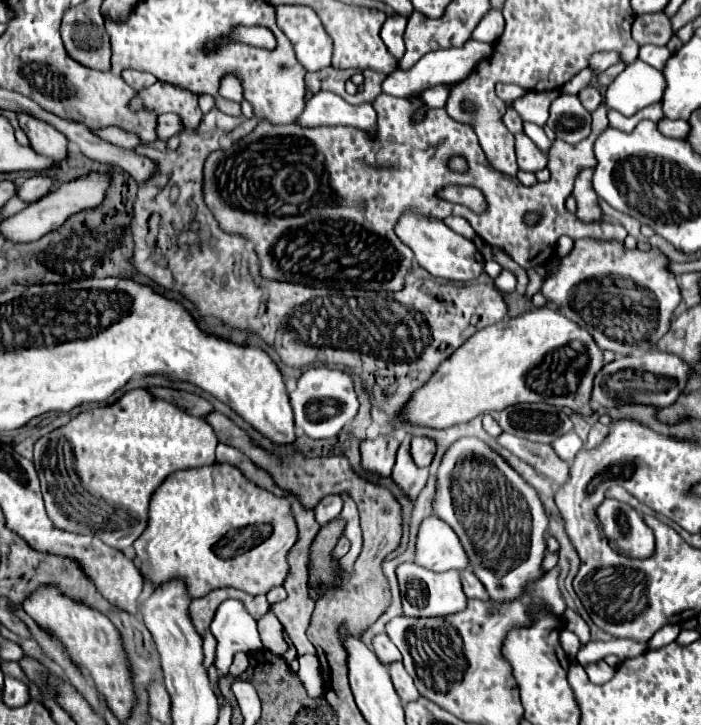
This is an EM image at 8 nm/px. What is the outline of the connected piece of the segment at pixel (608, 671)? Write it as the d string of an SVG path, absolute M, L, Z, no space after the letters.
M599 661L599 663L595 663L595 665L587 665L585 671L587 671L589 679L591 679L593 683L599 683L599 685L607 683L607 681L613 677L613 673L615 673L615 669L609 667L605 661Z

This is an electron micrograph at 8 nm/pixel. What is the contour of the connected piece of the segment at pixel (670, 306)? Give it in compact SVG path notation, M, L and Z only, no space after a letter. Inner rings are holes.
M577 239L565 257L551 259L555 271L547 273L541 293L567 319L589 331L601 349L617 355L649 349L671 325L671 315L681 303L677 277L669 271L669 257L661 249L627 249L623 241Z

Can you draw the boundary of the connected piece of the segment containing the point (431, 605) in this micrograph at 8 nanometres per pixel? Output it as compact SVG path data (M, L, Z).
M405 561L397 569L397 581L399 581L399 591L401 591L401 603L403 603L403 613L413 615L413 617L435 617L435 615L447 615L447 613L457 613L463 609L467 603L463 591L461 591L461 581L459 581L459 571L445 571L445 573L433 573L417 563Z

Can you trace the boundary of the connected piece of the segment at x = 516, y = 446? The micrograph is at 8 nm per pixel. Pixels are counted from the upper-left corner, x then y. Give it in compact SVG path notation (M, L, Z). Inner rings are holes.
M503 433L497 441L501 447L509 449L513 455L517 455L525 463L529 463L537 473L549 477L557 485L561 486L567 481L570 466L555 455L551 445L519 439L519 437L509 435L509 433Z

